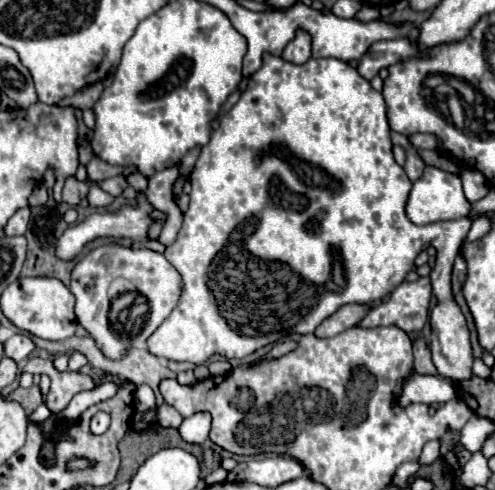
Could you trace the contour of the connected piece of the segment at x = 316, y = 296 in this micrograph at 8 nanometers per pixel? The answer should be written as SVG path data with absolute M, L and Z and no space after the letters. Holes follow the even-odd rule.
M264 54L262 56L262 68L254 72L248 78L248 86L242 92L240 100L234 104L234 108L222 116L220 126L212 132L210 142L202 146L200 156L190 172L190 208L184 214L184 224L178 232L178 238L172 246L166 248L164 256L166 260L180 272L182 276L182 294L176 304L176 308L170 312L170 316L156 328L156 332L148 338L148 350L154 356L166 358L166 360L178 360L178 362L192 362L192 364L204 364L208 362L214 354L220 354L224 358L246 358L254 354L256 350L278 342L280 338L286 338L288 334L310 334L316 330L316 326L332 316L340 306L344 304L358 304L358 302L378 302L384 296L388 296L402 280L404 276L412 270L414 258L426 250L428 246L436 248L436 266L432 270L432 292L436 296L436 306L430 310L430 350L432 350L432 360L434 366L438 368L440 376L450 378L450 380L464 380L472 376L472 346L470 346L470 330L466 326L466 318L456 304L452 296L452 286L450 286L450 274L452 274L452 264L458 256L458 248L462 246L468 230L470 230L470 220L460 218L452 222L436 222L430 224L428 228L416 226L408 220L406 216L406 200L408 192L412 190L412 182L408 180L406 172L402 166L396 164L392 156L392 142L390 142L390 126L386 118L386 102L380 92L376 92L368 80L364 80L356 68L350 64L336 60L336 58L310 58L304 64L292 64L282 60L280 56L274 54ZM248 256L256 256L256 264L248 264Z

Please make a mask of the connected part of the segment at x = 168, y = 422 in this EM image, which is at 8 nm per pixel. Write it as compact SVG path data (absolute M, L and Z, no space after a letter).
M163 403L158 407L157 423L164 428L178 429L183 421L183 417L172 406Z

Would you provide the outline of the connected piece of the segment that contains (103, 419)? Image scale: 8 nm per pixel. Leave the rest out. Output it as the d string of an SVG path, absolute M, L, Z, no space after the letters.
M98 412L96 416L92 416L90 420L90 432L92 434L104 434L110 426L110 416L108 412Z

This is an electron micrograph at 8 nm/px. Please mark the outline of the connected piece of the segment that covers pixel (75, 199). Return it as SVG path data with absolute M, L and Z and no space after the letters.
M68 176L68 180L64 182L64 188L62 188L62 200L70 206L76 206L82 198L86 198L88 194L88 186L80 180L76 180L74 176Z

